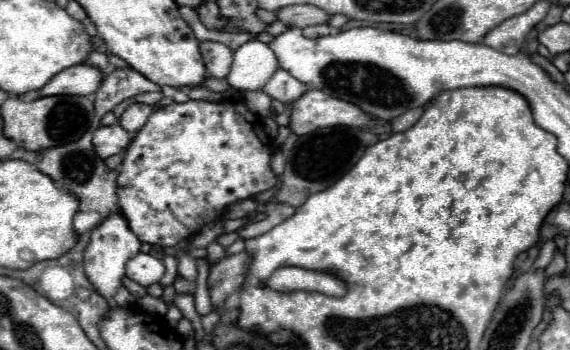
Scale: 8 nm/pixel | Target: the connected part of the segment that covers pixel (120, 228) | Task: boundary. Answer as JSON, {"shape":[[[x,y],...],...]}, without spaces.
{"shape":[[[112,212],[98,228],[92,230],[90,242],[88,242],[86,252],[84,252],[84,272],[86,272],[88,280],[94,284],[94,288],[106,300],[110,300],[116,294],[116,290],[122,284],[126,262],[132,256],[136,256],[138,252],[140,252],[140,240],[130,230],[130,224],[128,224],[128,220],[126,220],[126,216],[122,212]]]}

